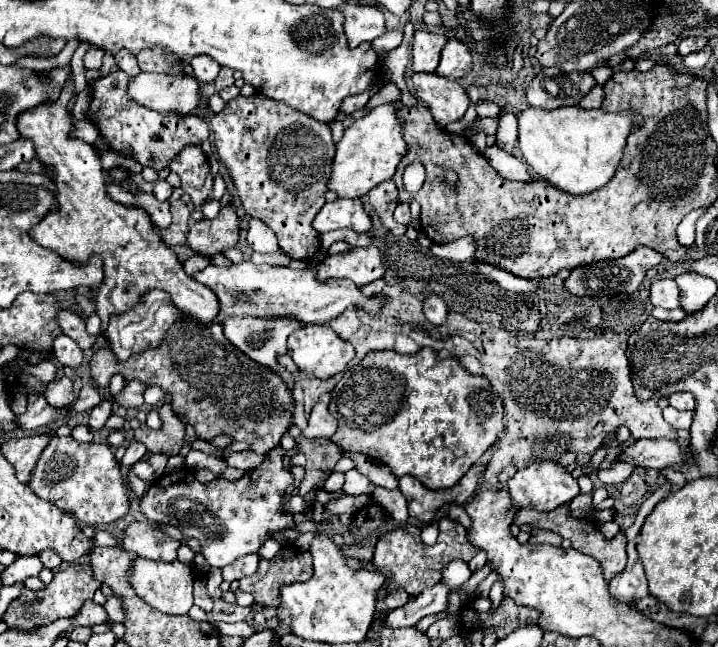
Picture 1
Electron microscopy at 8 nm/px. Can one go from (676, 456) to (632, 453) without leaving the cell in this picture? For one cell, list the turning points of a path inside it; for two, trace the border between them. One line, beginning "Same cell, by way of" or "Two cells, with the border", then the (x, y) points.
Same cell, by way of (647, 444)

